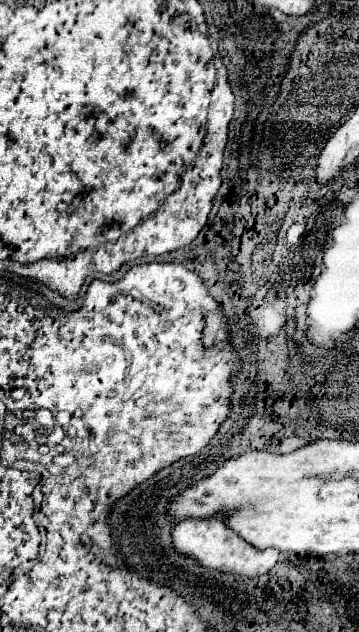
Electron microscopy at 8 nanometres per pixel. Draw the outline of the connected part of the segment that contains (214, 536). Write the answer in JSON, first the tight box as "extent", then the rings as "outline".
{"extent":[171,519,279,579],"outline":[[[219,519],[181,521],[181,523],[175,525],[175,529],[171,533],[171,541],[173,541],[173,549],[177,553],[181,553],[183,557],[193,559],[207,569],[221,571],[221,573],[227,573],[227,575],[235,575],[239,579],[253,579],[253,577],[265,575],[279,561],[277,549],[265,549],[265,551],[253,549],[253,545],[249,545],[245,539],[241,539],[231,529],[227,529],[223,525],[223,521],[219,521]]]}

